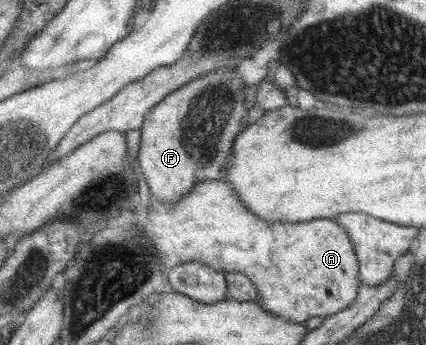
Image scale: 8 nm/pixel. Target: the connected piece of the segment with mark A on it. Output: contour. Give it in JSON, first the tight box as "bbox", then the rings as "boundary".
{"bbox":[130,179,360,323],"boundary":[[[220,179],[201,180],[194,186],[179,203],[163,205],[152,200],[146,209],[147,215],[141,220],[135,220],[135,209],[131,209],[130,223],[136,225],[144,239],[154,247],[161,269],[168,271],[181,262],[197,261],[215,271],[239,272],[253,284],[255,302],[263,311],[293,323],[302,323],[309,317],[333,315],[355,301],[360,284],[358,261],[353,244],[334,218],[312,219],[309,223],[267,223],[245,208]]]}

